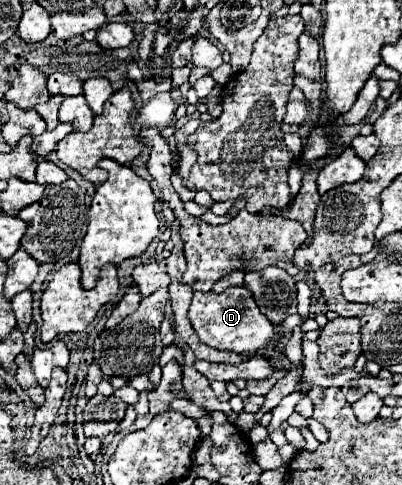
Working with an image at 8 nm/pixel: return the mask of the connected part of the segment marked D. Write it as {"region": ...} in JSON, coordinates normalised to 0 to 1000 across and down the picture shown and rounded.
{"region":[[[612,588],[572,592],[557,604],[498,604],[488,600],[473,625],[468,641],[473,666],[483,682],[493,687],[498,703],[512,703],[512,711],[537,715],[537,720],[562,720],[582,724],[597,732],[642,732],[667,715],[667,707],[682,695],[682,670],[657,654]]]}

